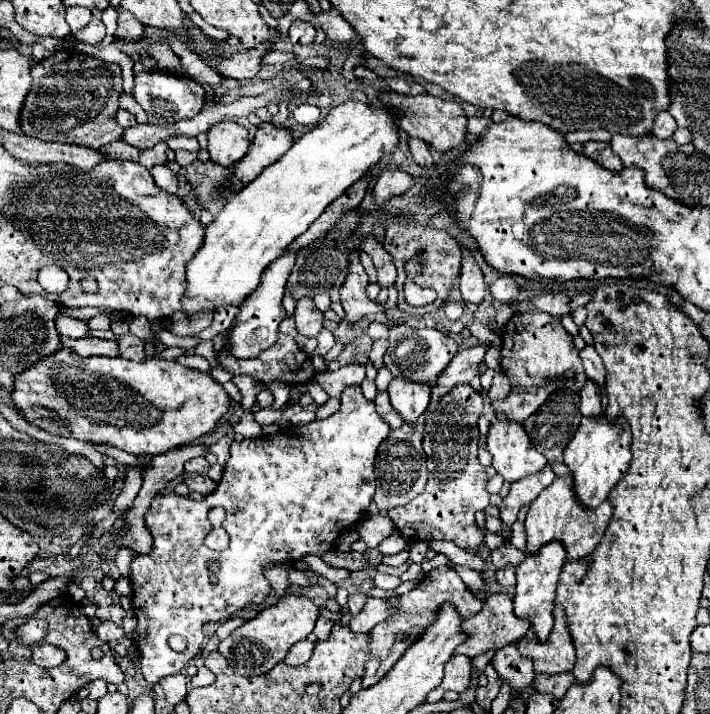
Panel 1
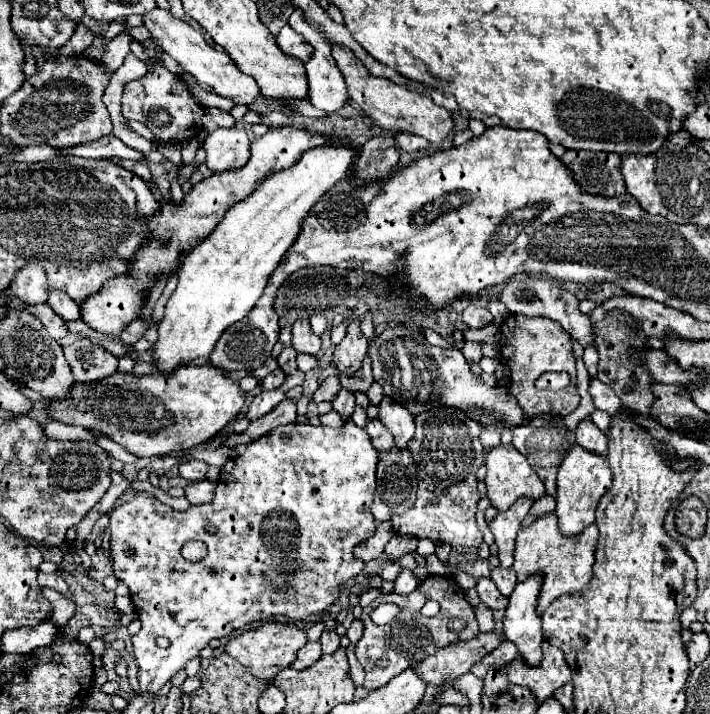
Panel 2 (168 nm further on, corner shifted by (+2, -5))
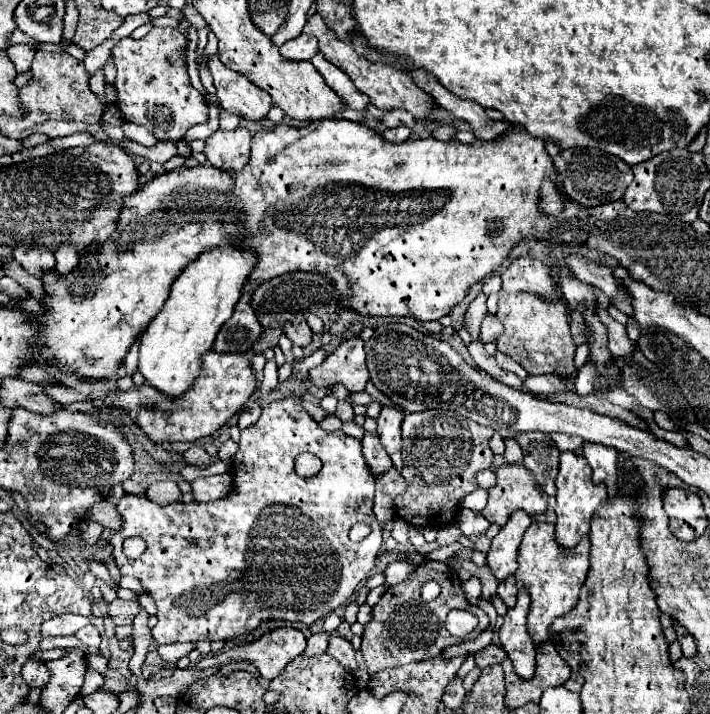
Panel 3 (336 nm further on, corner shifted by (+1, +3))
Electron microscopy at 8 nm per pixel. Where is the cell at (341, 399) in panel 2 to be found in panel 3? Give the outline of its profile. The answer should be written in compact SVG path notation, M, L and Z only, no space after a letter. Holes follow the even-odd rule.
M341 400L339 402L339 406L337 406L337 410L335 410L335 416L341 420L341 422L351 422L353 420L353 406L349 404L349 402L345 402L345 400Z

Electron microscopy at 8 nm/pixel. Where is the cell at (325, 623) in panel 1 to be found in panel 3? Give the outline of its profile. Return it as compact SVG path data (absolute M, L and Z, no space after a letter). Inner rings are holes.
M333 636L331 642L329 642L329 648L327 652L347 670L347 672L355 672L357 670L357 662L355 662L355 650L351 646L351 642L339 638L339 636Z

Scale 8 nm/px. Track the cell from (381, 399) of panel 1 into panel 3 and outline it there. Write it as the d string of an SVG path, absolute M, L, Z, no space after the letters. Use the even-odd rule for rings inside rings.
M365 434L361 444L363 444L365 462L367 462L369 472L373 474L373 478L377 478L379 474L385 474L391 468L391 460L389 460L387 452L383 450L377 434Z

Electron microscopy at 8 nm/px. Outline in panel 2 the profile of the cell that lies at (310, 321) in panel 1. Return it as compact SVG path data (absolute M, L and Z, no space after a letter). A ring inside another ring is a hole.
M300 318L292 324L292 346L296 352L318 354L320 350L320 336L312 332L308 318Z

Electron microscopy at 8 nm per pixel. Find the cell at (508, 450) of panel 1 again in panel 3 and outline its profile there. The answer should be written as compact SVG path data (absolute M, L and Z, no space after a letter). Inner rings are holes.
M505 464L497 470L497 484L489 490L489 502L481 514L491 524L505 526L517 510L529 516L545 514L547 494L539 492L535 476L523 464Z

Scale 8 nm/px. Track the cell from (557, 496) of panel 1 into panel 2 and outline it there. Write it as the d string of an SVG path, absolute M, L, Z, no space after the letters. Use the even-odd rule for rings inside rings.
M548 512L544 516L538 516L530 526L522 528L516 538L516 552L514 552L514 572L518 574L518 580L524 580L536 572L544 574L544 584L540 592L538 612L542 614L552 600L556 600L562 594L576 592L584 588L592 578L592 564L594 564L594 550L598 544L598 528L596 524L590 524L584 532L564 538L558 528L558 518L554 512Z

